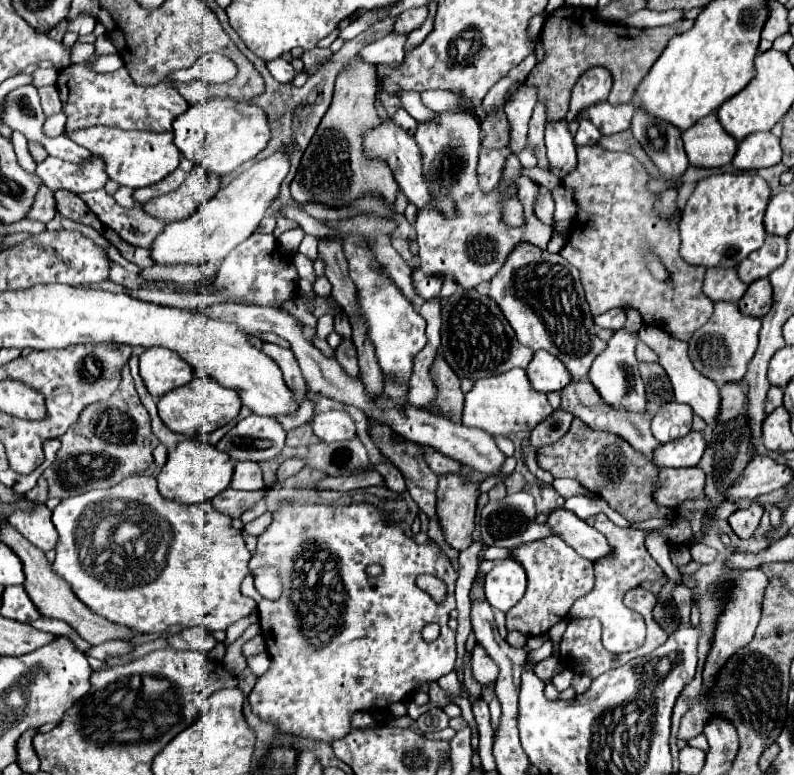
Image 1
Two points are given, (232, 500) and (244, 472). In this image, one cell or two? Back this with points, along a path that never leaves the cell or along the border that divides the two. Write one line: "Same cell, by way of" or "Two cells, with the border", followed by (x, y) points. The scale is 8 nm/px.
Two cells, with the border (231, 486), (233, 489), (245, 491), (256, 491), (262, 489), (262, 486), (265, 486)

